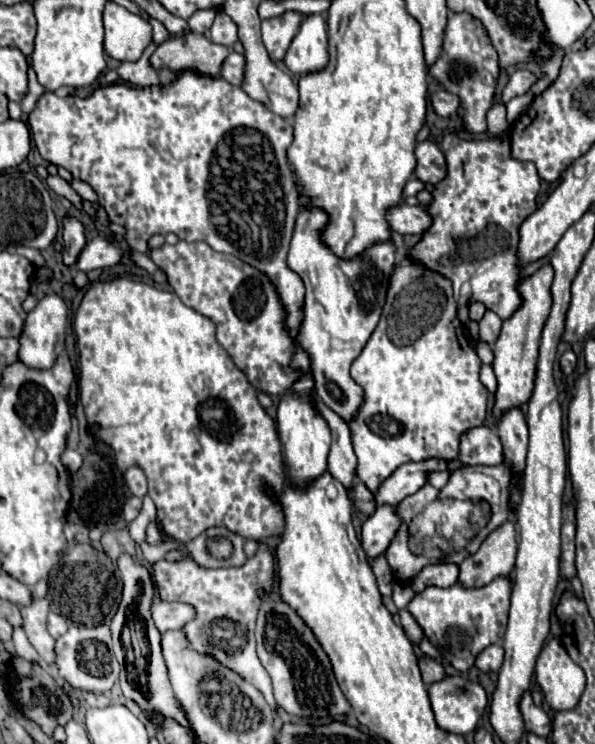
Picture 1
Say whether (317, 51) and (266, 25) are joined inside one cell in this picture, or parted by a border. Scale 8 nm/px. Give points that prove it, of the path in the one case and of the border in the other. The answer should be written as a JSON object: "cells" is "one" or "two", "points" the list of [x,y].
{"cells":"two","points":[[284,61],[285,54],[287,53],[287,50],[289,49],[289,46],[291,45],[293,38],[297,35],[297,32],[299,31],[304,15]]}

